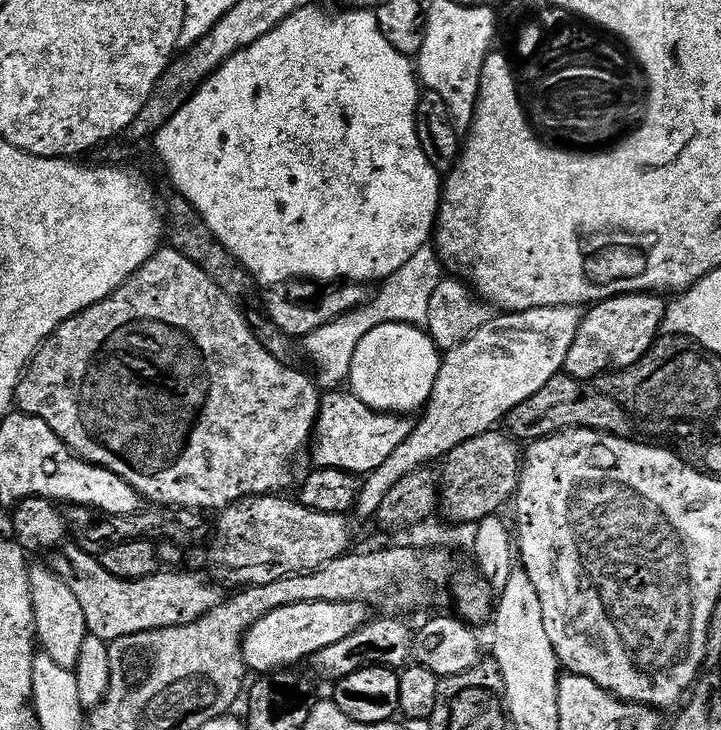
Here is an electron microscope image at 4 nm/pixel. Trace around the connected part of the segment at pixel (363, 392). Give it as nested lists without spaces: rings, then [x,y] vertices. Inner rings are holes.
[[[396,321],[374,327],[358,342],[350,364],[347,379],[349,391],[365,402],[366,406],[385,415],[410,416],[416,410],[421,411],[434,390],[434,384],[428,384],[428,388],[420,388],[420,380],[416,380],[416,372],[412,372],[412,368],[408,368],[408,372],[404,372],[404,368],[400,368],[400,372],[388,372],[388,352],[392,352],[392,344],[388,344],[388,340],[392,340],[392,332],[396,332],[396,328],[405,328],[407,323]],[[384,376],[388,376],[388,380],[384,380]]]

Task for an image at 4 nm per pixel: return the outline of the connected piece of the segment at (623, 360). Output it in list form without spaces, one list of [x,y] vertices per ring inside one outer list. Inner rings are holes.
[[[629,294],[627,296],[615,296],[612,300],[602,300],[598,304],[591,305],[583,313],[580,321],[580,329],[574,338],[574,346],[566,357],[564,372],[576,380],[595,381],[613,370],[631,368],[637,364],[656,343],[665,323],[666,308],[660,305],[661,297],[656,294]]]

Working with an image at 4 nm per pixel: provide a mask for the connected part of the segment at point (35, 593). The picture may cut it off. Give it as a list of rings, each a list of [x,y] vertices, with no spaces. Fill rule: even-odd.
[[[31,563],[27,567],[26,575],[28,584],[31,586],[31,606],[34,610],[35,626],[33,633],[41,651],[50,656],[58,666],[74,670],[80,646],[82,646],[83,638],[88,632],[83,619],[80,619],[79,615],[72,611],[75,607],[74,592],[45,563],[44,565],[32,565]],[[68,609],[73,613],[68,611]]]

